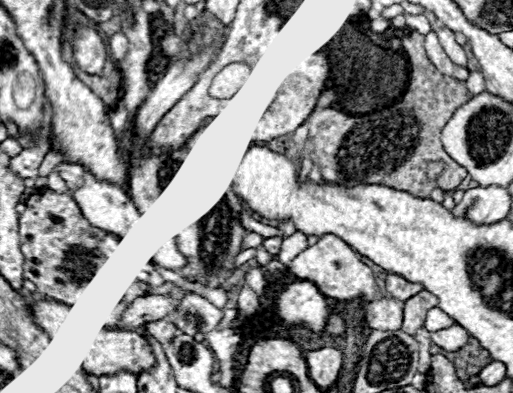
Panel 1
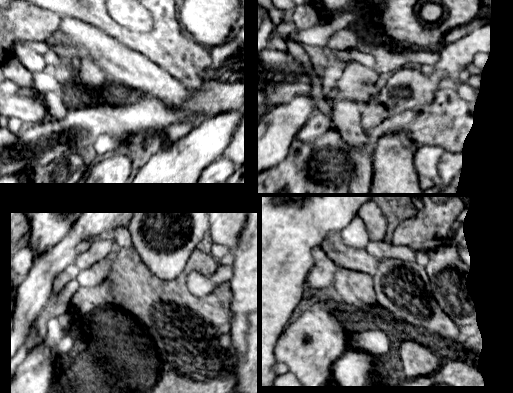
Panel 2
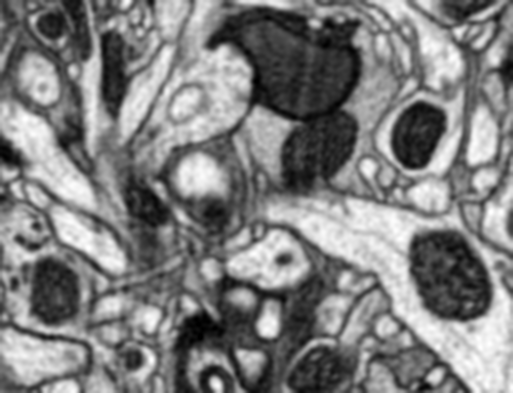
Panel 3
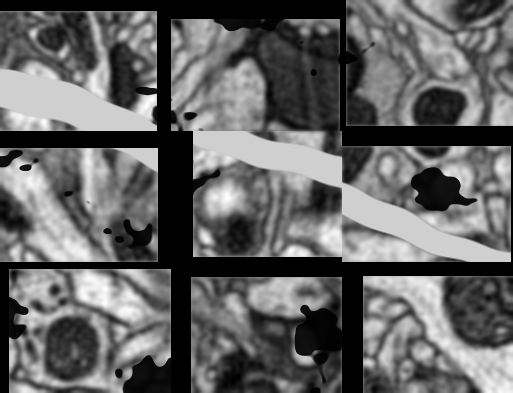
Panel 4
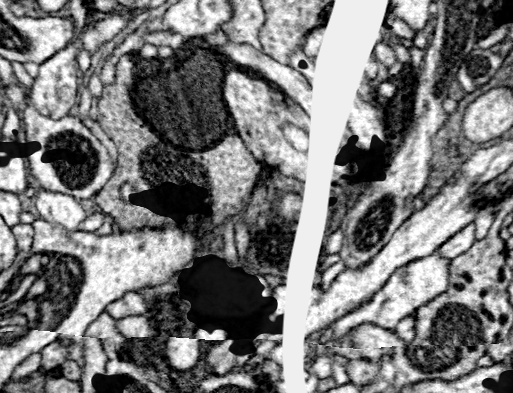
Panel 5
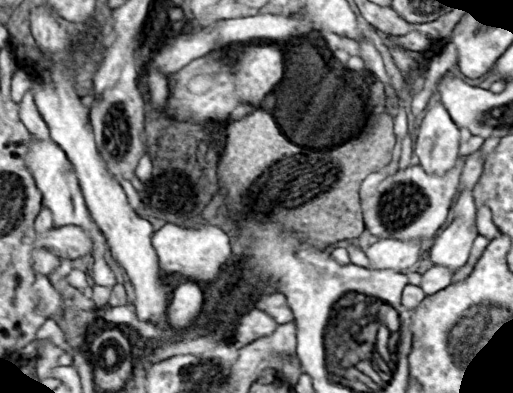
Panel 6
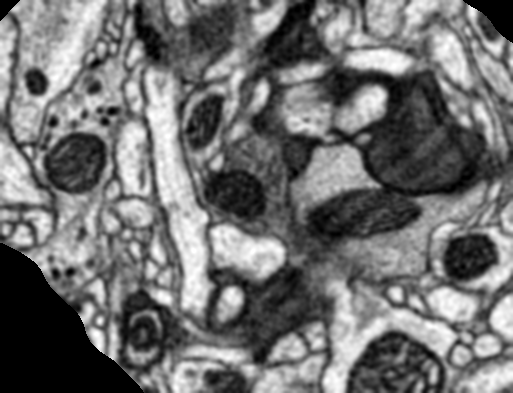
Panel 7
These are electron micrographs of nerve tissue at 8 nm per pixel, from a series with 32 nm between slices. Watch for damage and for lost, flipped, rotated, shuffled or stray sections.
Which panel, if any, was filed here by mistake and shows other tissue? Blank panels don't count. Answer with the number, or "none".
none

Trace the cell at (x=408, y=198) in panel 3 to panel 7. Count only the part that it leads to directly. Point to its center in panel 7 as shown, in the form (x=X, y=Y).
(x=454, y=305)

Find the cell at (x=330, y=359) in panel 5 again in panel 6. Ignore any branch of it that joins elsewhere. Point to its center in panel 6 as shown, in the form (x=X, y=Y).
(x=78, y=279)

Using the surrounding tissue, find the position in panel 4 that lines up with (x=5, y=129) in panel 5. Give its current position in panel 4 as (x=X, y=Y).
(x=501, y=86)

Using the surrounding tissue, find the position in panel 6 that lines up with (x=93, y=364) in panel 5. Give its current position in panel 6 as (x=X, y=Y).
(x=250, y=361)

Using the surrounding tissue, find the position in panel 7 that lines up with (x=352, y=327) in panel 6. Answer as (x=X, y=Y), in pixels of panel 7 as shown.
(x=387, y=371)

